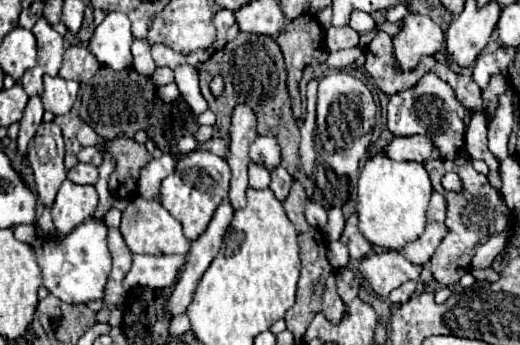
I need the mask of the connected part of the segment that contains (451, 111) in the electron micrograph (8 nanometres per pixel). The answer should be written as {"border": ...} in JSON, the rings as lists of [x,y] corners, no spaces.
{"border":[[[432,72],[424,74],[416,86],[390,96],[388,128],[394,136],[428,136],[442,156],[448,156],[450,160],[464,154],[464,106],[458,102],[452,86]]]}

